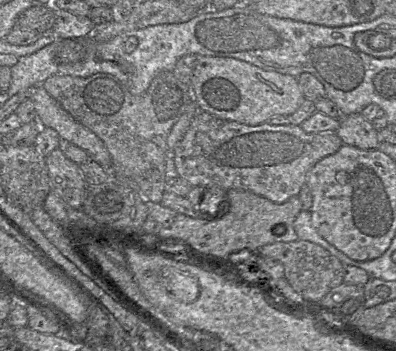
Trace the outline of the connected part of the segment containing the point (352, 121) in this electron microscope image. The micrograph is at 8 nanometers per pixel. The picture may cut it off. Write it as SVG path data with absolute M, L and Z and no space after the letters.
M360 113L341 117L337 134L343 144L359 149L377 149L380 145L378 131Z

